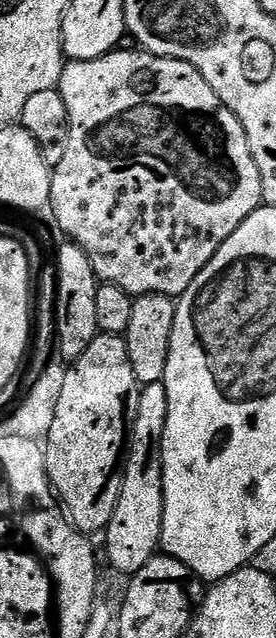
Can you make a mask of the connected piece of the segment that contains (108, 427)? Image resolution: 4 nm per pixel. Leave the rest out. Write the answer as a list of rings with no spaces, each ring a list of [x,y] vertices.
[[[95,336],[89,350],[70,361],[67,368],[56,414],[45,437],[43,461],[52,489],[78,532],[102,533],[113,518],[140,387],[122,336]]]

